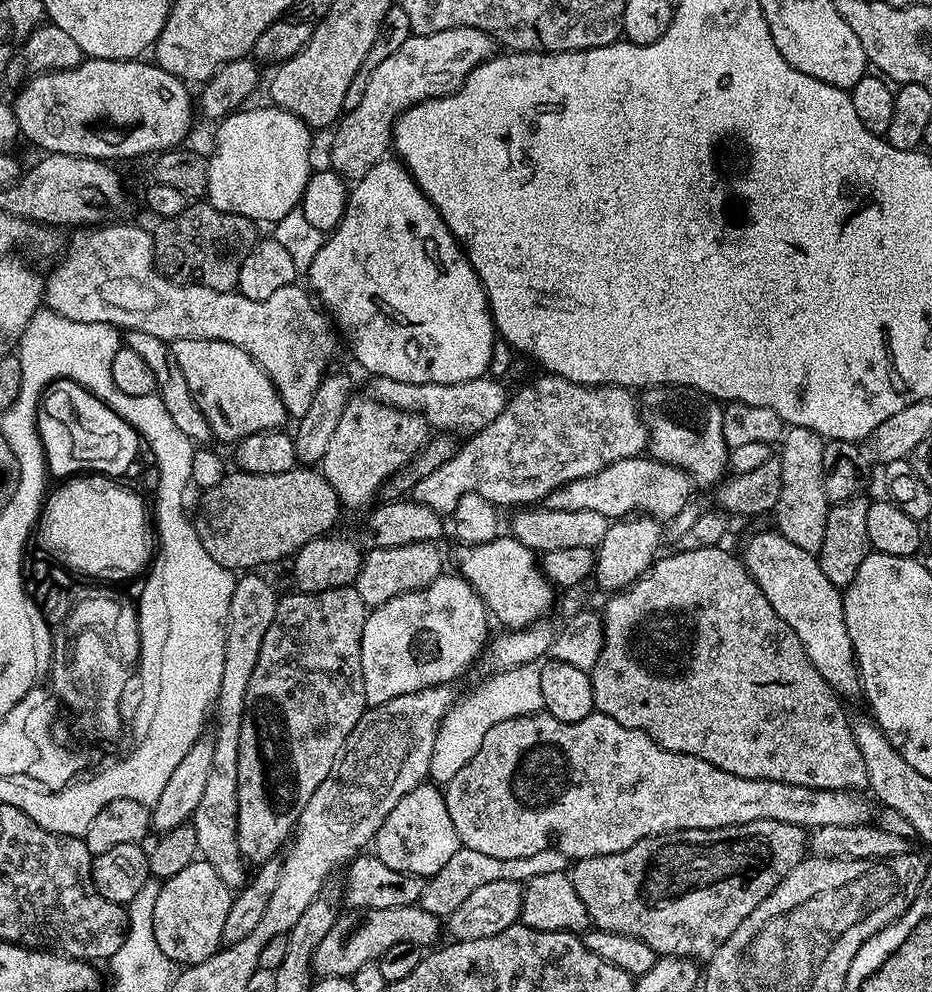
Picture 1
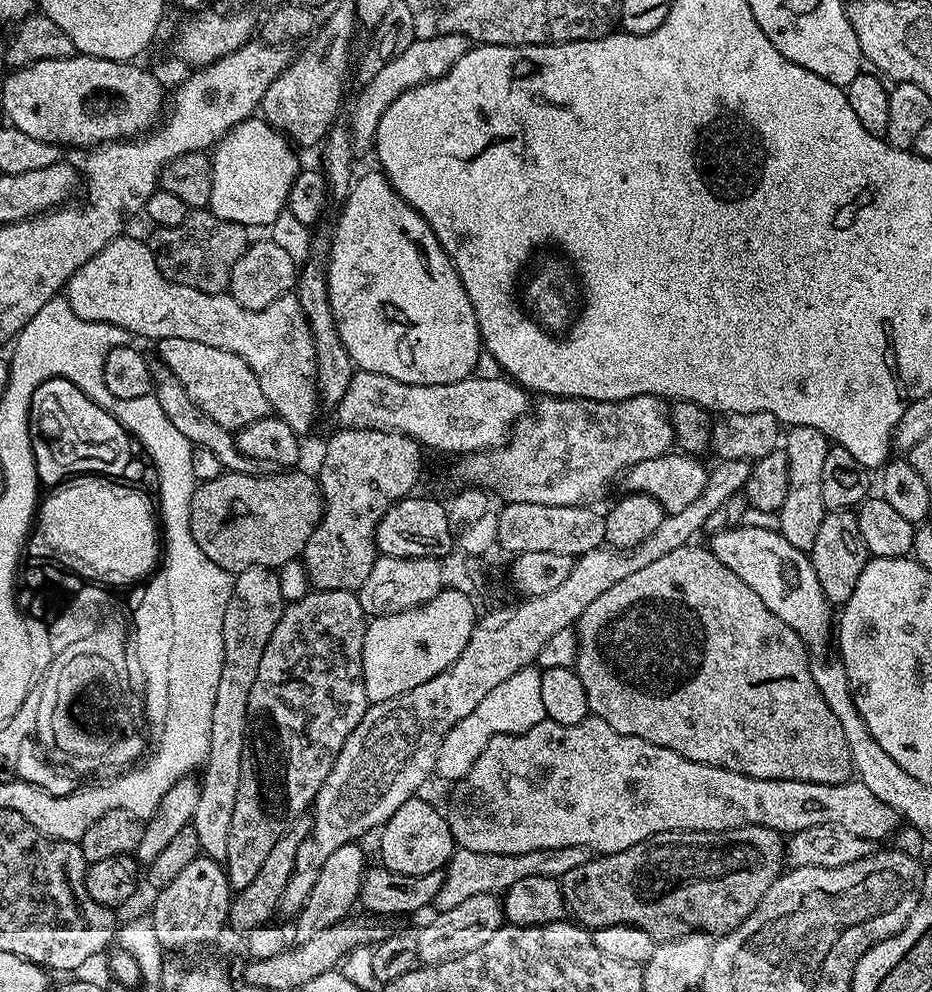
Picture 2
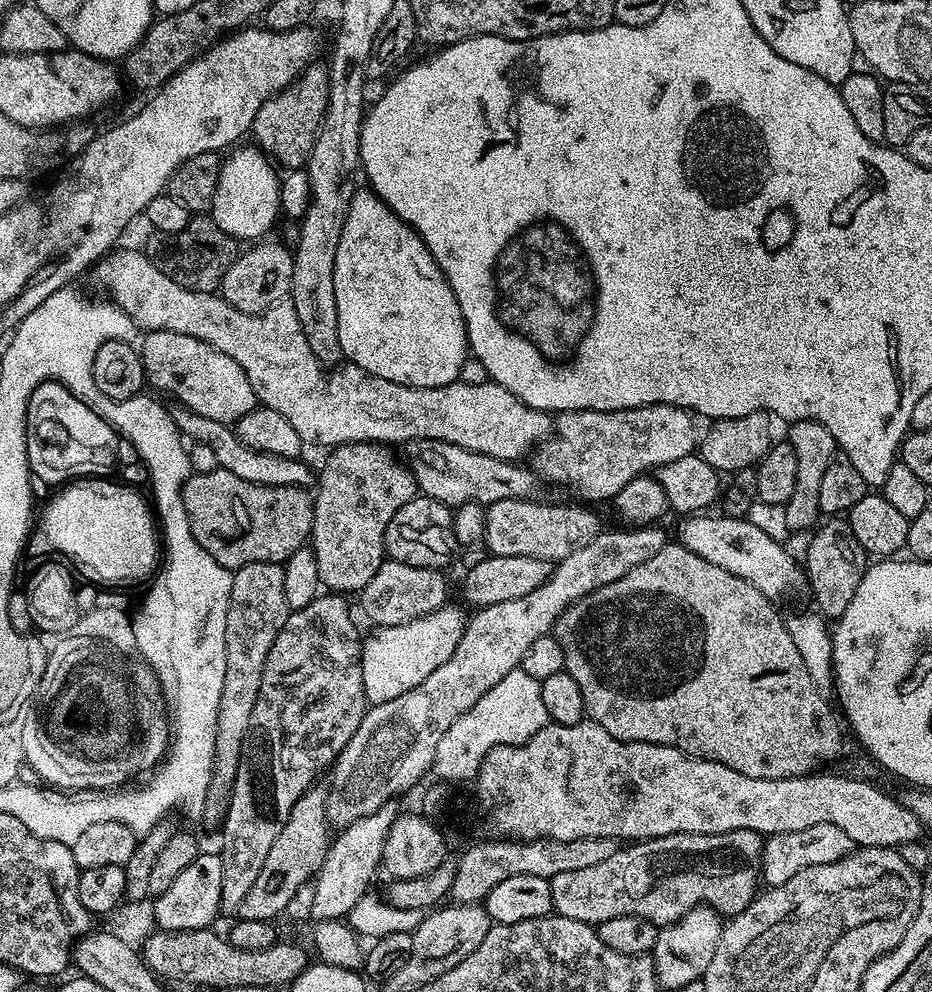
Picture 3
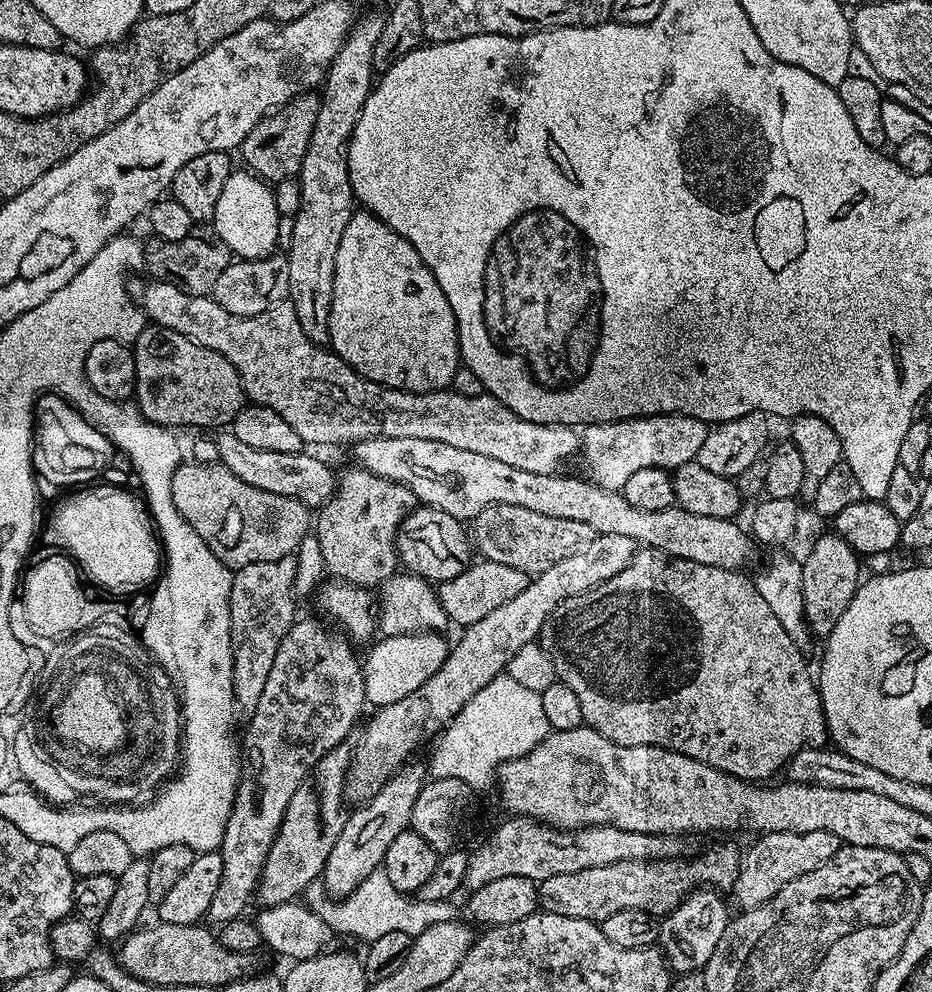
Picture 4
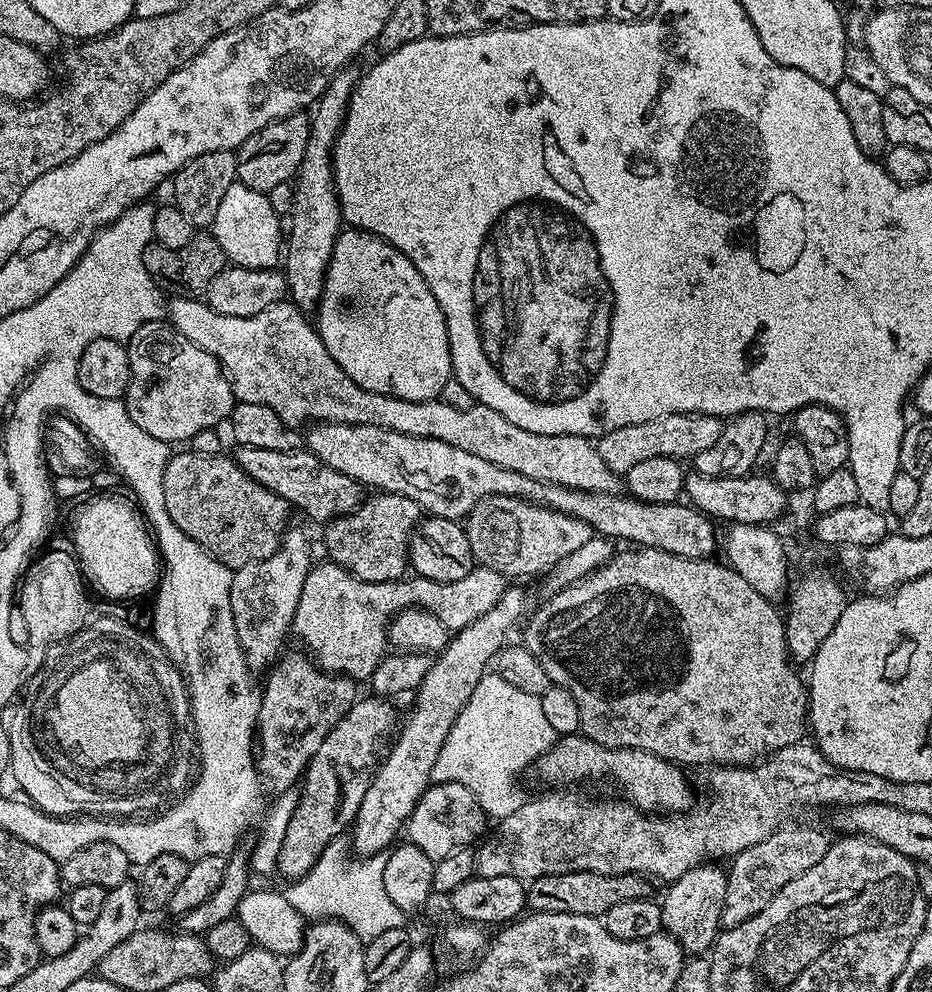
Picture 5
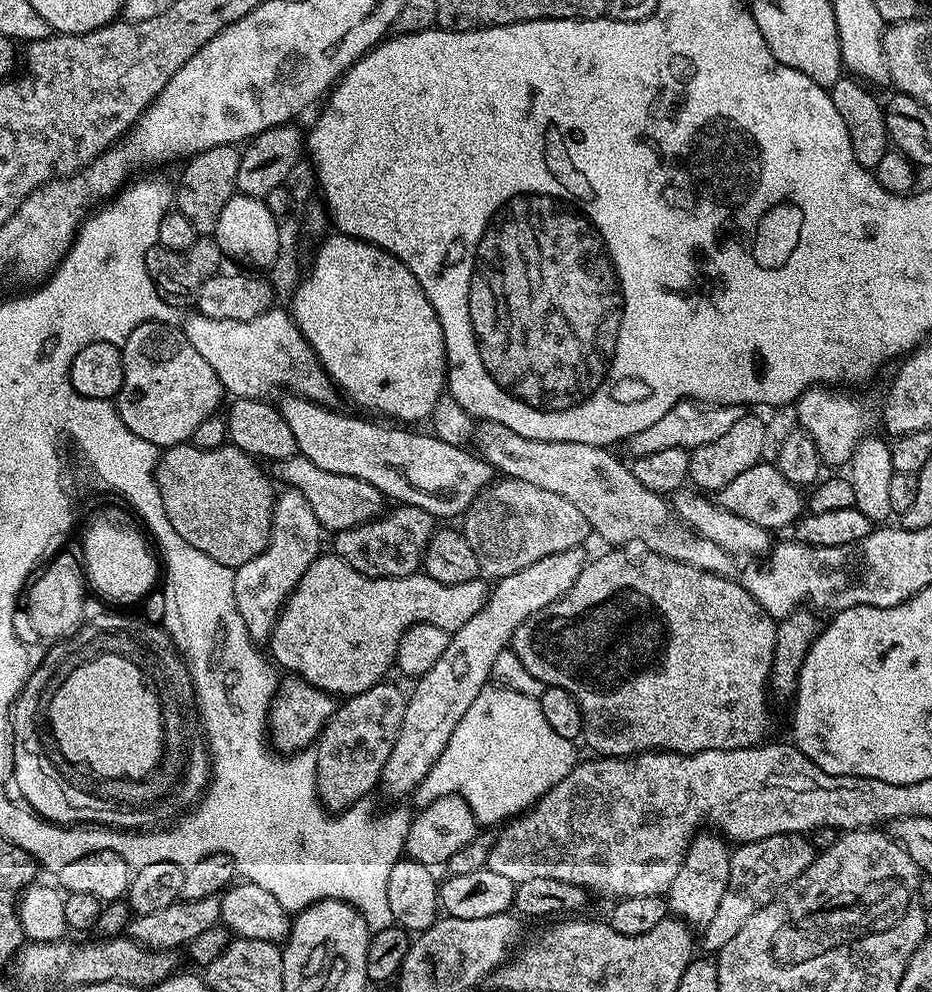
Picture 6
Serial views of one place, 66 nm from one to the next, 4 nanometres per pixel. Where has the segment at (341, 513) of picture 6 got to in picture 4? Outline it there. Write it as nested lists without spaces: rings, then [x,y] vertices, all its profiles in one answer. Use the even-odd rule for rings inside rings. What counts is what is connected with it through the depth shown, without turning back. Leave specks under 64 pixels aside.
[[[230,430],[217,431],[214,439],[218,446],[219,464],[226,466],[226,470],[230,470],[230,474],[242,478],[242,482],[247,482],[249,486],[255,486],[257,490],[266,490],[269,494],[282,494],[286,498],[294,498],[310,510],[318,510],[332,497],[332,493],[336,490],[337,473],[335,471],[332,473],[318,457],[311,456],[308,453],[311,451],[301,450],[294,454],[282,454],[275,450],[257,450],[256,447],[248,445],[247,442],[241,442],[239,438],[234,438],[234,434]]]

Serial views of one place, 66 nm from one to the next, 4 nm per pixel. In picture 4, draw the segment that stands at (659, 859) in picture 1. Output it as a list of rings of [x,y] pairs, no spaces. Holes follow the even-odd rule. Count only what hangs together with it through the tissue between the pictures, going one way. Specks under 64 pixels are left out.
[[[712,844],[705,852],[684,859],[623,860],[606,866],[590,866],[590,870],[574,870],[574,874],[554,874],[554,878],[539,881],[539,907],[550,914],[597,922],[610,918],[617,910],[646,910],[654,917],[663,918],[688,895],[703,887],[735,889],[741,849],[732,844]]]

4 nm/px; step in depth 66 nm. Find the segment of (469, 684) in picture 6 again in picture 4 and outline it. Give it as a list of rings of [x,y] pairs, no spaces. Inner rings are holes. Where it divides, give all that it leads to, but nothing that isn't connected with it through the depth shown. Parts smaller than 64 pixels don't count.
[[[409,762],[399,768],[395,776],[391,776],[374,794],[374,798],[363,801],[357,812],[347,813],[342,834],[338,834],[338,842],[334,842],[334,850],[330,850],[330,858],[326,858],[326,866],[322,873],[325,893],[332,898],[343,898],[358,888],[369,874],[377,871],[384,863],[386,850],[390,850],[390,842],[398,838],[398,834],[409,831],[412,823],[414,802],[418,802],[418,794],[426,783],[426,768],[417,762]]]

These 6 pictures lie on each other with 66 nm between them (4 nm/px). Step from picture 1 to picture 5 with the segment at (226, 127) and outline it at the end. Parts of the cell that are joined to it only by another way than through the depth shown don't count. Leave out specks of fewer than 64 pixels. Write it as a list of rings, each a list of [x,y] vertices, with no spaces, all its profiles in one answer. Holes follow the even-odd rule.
[[[237,182],[226,190],[210,232],[222,246],[225,259],[235,267],[266,269],[277,267],[281,261],[284,240],[281,217],[271,206],[267,193],[256,191],[245,184]]]

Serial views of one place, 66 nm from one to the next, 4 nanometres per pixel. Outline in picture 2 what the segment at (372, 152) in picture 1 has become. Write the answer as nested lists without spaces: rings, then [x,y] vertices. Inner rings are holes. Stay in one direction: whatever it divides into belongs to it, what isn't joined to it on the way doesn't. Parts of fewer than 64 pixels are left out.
[[[448,34],[429,40],[416,39],[410,46],[406,46],[406,50],[402,50],[402,54],[398,54],[398,58],[386,62],[386,66],[382,66],[382,71],[369,84],[359,89],[360,97],[352,108],[352,124],[350,123],[353,149],[357,153],[371,153],[376,142],[378,122],[382,122],[382,114],[386,114],[386,108],[394,102],[394,98],[398,98],[414,86],[424,84],[427,80],[436,80],[447,74],[454,66],[454,62],[458,62],[458,58],[462,58],[462,54],[468,52],[469,47],[468,37],[458,34]]]

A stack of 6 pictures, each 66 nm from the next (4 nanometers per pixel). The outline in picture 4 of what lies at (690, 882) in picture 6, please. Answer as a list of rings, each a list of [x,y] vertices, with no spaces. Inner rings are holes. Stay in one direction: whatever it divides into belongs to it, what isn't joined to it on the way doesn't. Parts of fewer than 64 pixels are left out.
[[[703,887],[660,920],[658,947],[673,973],[698,972],[710,962],[710,954],[714,954],[714,946],[718,946],[718,938],[722,938],[722,930],[726,930],[730,919],[730,911],[720,896],[723,895],[719,891]]]

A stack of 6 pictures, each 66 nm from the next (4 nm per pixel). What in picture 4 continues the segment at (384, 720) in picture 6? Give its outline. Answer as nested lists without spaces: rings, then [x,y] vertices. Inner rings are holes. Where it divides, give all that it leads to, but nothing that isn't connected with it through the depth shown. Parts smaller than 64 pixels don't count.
[[[348,742],[334,746],[334,750],[312,767],[302,786],[294,790],[294,798],[290,798],[286,806],[286,814],[262,866],[262,878],[254,897],[260,908],[293,903],[307,893],[311,884],[321,879],[326,858],[330,858],[330,850],[334,850],[334,842],[338,842],[346,819],[344,783],[352,761],[352,749],[353,745]]]

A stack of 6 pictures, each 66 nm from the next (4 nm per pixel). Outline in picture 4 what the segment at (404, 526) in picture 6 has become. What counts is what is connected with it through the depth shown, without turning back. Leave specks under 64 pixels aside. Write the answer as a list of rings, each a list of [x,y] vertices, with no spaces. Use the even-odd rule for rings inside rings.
[[[351,466],[339,473],[336,490],[332,497],[322,505],[314,516],[314,536],[320,547],[320,560],[324,563],[327,574],[333,580],[345,580],[347,584],[356,584],[369,590],[397,575],[398,561],[396,559],[396,535],[400,523],[404,521],[418,506],[416,496],[406,486],[393,480],[382,478],[370,470],[359,466]]]

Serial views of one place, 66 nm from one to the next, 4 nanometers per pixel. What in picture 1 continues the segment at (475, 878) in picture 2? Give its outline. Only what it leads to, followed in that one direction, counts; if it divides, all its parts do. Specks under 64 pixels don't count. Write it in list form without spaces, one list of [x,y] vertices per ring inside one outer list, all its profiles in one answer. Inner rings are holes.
[[[463,846],[438,870],[438,874],[427,877],[422,890],[422,898],[419,905],[422,910],[430,914],[447,918],[474,894],[481,886],[486,886],[486,882],[502,882],[503,880],[519,880],[527,882],[538,874],[554,874],[563,872],[569,867],[570,861],[567,856],[562,855],[558,850],[541,850],[538,854],[530,854],[530,858],[490,858],[486,854],[481,854],[478,850],[470,850]]]

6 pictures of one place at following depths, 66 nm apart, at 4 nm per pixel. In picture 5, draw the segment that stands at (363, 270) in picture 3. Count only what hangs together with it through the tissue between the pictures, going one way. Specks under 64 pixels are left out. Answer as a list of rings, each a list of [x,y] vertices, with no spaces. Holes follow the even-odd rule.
[[[345,227],[336,240],[330,258],[330,266],[326,270],[320,306],[314,313],[314,327],[320,333],[326,350],[330,350],[330,358],[334,358],[334,362],[338,362],[338,366],[342,366],[342,370],[346,370],[346,374],[350,374],[350,378],[354,378],[354,382],[358,382],[358,386],[362,386],[362,390],[370,390],[374,394],[386,394],[410,402],[422,402],[423,400],[437,399],[443,393],[440,391],[447,386],[448,380],[450,384],[453,379],[450,338],[446,330],[446,318],[442,314],[442,306],[438,306],[438,298],[434,298],[434,294],[430,290],[430,286],[426,286],[422,274],[418,274],[414,262],[410,262],[410,258],[406,258],[406,254],[402,254],[402,250],[398,250],[390,242],[386,242],[374,234],[364,232],[361,228]]]

